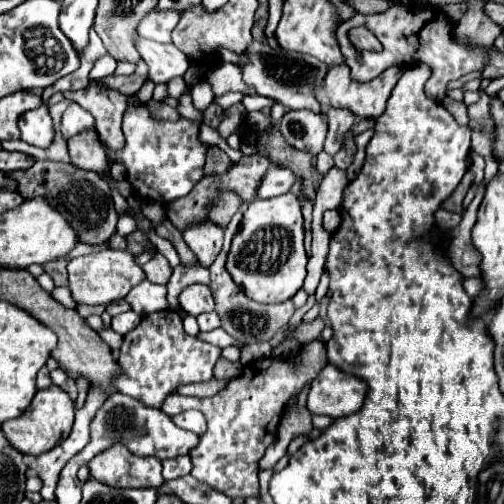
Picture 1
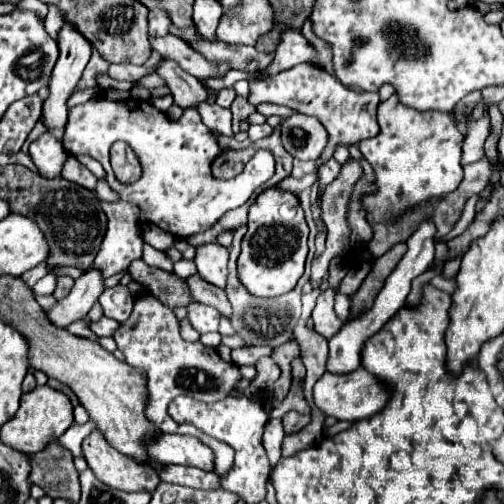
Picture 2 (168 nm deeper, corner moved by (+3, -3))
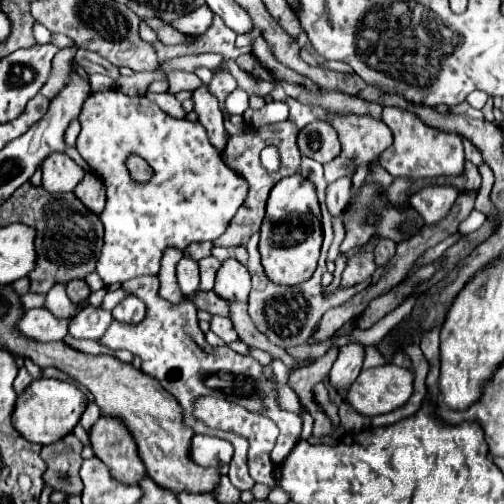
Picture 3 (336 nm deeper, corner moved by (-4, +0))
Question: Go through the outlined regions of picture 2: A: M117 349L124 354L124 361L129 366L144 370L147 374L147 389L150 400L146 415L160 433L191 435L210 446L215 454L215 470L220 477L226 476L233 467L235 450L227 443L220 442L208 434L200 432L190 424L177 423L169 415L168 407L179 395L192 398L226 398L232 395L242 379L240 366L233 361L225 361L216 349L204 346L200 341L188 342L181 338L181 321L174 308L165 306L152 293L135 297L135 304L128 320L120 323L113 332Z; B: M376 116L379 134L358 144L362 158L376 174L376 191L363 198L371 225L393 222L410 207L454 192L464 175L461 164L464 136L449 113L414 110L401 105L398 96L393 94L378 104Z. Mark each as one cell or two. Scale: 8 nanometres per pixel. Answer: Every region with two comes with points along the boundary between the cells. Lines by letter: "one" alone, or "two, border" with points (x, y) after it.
A: one
B: one

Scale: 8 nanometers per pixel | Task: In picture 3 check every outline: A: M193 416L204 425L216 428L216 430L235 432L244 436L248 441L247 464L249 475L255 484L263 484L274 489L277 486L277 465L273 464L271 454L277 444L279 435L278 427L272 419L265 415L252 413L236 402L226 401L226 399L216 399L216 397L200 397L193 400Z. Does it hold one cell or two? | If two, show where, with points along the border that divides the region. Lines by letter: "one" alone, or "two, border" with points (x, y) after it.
A: one

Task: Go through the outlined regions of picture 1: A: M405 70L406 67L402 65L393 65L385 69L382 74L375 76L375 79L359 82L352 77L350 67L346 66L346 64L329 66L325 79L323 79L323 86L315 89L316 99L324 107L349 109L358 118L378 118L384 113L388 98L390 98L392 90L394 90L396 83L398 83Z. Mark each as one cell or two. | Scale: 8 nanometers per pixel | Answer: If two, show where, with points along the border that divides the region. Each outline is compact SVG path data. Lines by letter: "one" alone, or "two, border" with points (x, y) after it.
A: one

